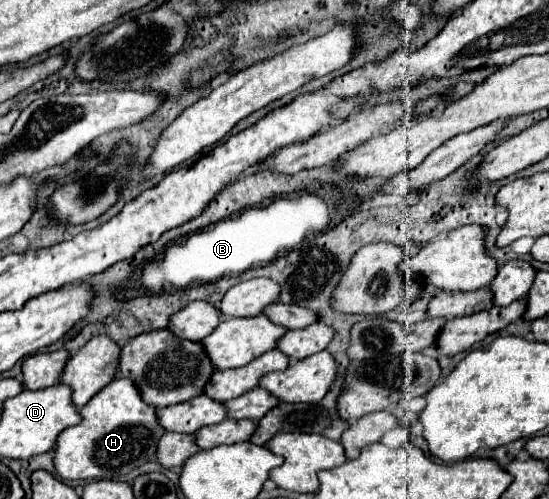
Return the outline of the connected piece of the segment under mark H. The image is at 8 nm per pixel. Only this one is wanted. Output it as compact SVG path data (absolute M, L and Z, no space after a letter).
M114 379L100 393L96 393L88 405L80 409L84 419L76 427L68 427L68 431L60 433L54 449L54 465L56 475L60 479L120 479L132 471L132 467L140 467L146 461L154 459L158 441L166 433L166 429L158 421L158 413L154 405L142 401L140 391L130 379Z

